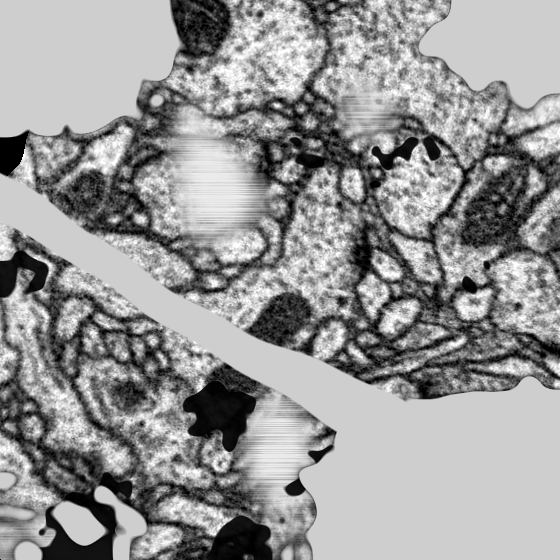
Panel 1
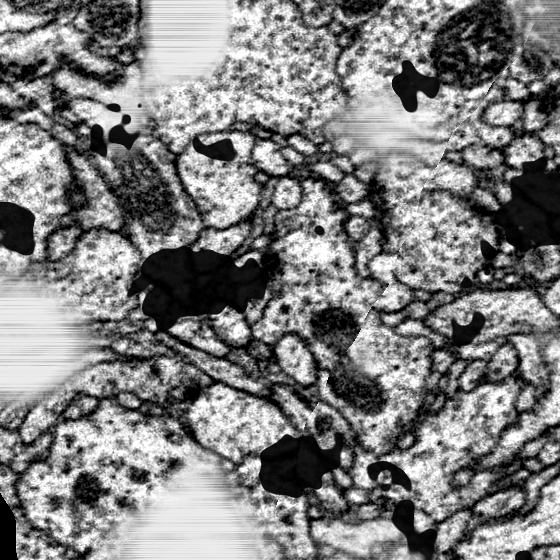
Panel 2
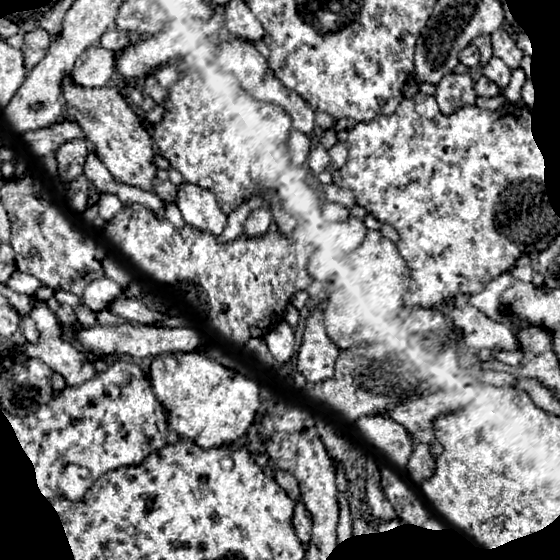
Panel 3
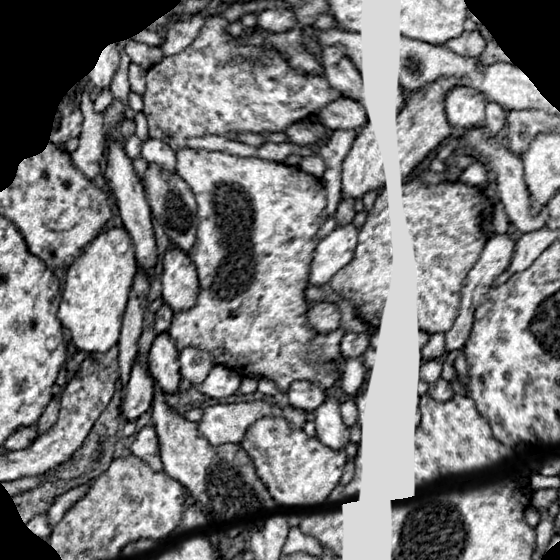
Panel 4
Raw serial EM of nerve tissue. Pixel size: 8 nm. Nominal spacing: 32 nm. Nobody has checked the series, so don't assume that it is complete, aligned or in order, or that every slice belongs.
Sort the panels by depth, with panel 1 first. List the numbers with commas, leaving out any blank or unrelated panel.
1, 2, 3, 4

